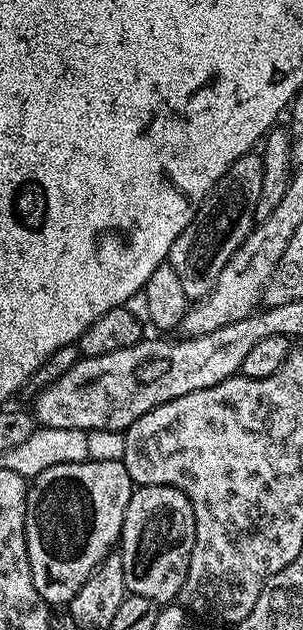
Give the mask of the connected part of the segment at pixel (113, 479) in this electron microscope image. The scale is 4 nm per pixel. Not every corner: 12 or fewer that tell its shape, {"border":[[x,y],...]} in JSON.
{"border":[[117,460],[30,480],[33,585],[70,604],[118,544],[132,490]]}

